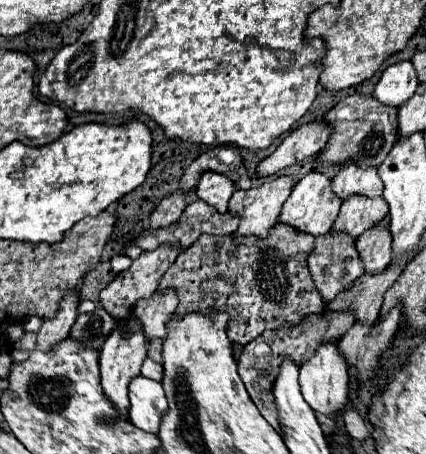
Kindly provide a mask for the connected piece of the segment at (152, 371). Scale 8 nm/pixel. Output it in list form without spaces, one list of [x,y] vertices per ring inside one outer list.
[[[147,357],[145,363],[143,363],[143,369],[141,369],[141,375],[149,377],[149,379],[155,379],[155,381],[161,381],[163,379],[163,367]]]

